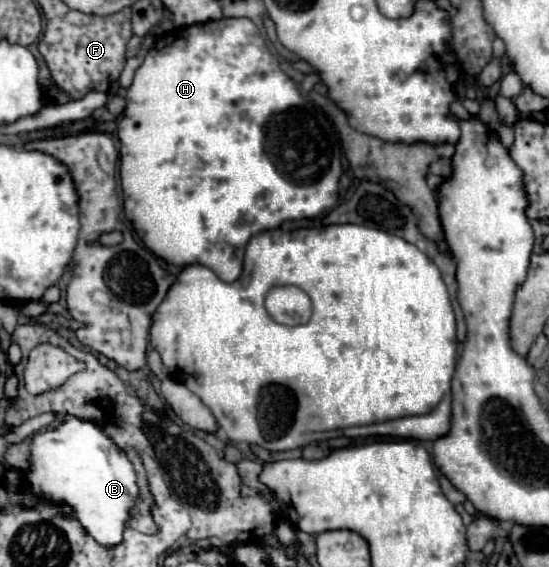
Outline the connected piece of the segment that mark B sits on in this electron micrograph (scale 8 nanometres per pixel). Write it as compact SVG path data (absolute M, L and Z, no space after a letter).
M67 414L57 428L37 432L29 444L29 470L25 470L25 478L29 482L27 490L35 498L43 498L45 502L55 506L63 504L71 506L73 516L81 522L83 530L97 544L105 548L115 548L123 542L123 532L127 530L127 522L131 520L133 508L137 508L137 498L139 498L137 472L127 452L121 450L117 442L111 436L107 436L99 426L95 426L95 422Z

